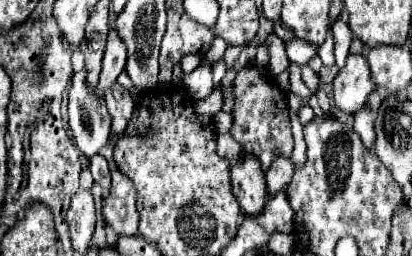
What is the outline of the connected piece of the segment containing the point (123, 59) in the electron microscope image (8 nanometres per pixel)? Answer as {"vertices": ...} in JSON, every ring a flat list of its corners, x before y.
{"vertices":[[115,22,110,23,107,50,105,50,105,56,103,56,103,70,101,70,95,94,103,94,103,90,107,86,113,86,117,82,117,76,123,72,123,68,127,64,127,46,119,38,115,24]]}

